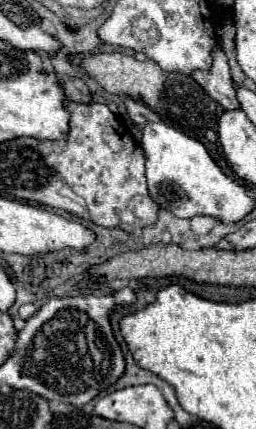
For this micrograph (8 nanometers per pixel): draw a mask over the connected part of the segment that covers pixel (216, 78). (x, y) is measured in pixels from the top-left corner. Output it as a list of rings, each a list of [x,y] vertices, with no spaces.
[[[214,46],[212,50],[212,66],[208,70],[194,70],[190,76],[206,90],[212,100],[222,104],[226,110],[238,108],[234,84],[228,70],[228,58],[220,46]]]

